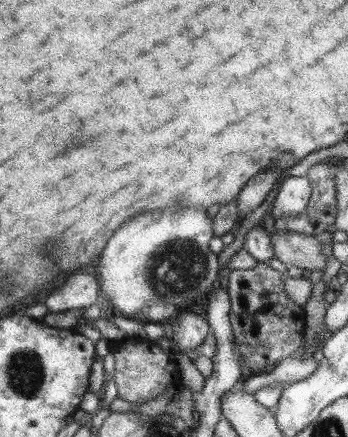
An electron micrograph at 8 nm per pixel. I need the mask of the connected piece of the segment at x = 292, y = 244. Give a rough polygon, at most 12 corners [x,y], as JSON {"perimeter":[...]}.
{"perimeter":[[269,229],[275,263],[323,271],[313,237]]}

